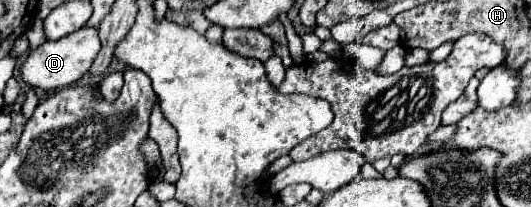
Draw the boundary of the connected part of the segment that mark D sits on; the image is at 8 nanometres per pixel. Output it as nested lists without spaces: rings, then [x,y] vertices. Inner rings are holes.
[[[85,25],[79,31],[75,31],[67,37],[61,37],[59,41],[45,41],[35,51],[31,51],[25,59],[25,63],[21,65],[21,75],[27,85],[33,85],[43,91],[57,91],[57,89],[63,89],[71,83],[79,81],[91,69],[99,49],[101,49],[101,41],[99,41],[97,27]]]

